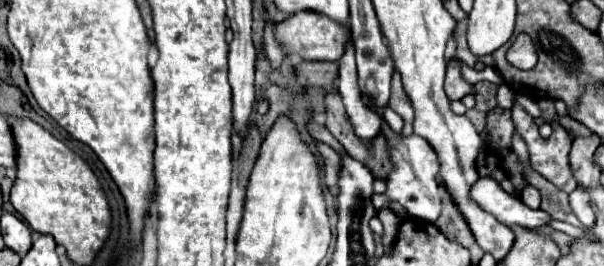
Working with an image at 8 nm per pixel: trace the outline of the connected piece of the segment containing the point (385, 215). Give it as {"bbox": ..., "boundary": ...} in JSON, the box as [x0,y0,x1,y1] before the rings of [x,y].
{"bbox":[378,207,400,247],"boundary":[[[382,207],[378,213],[378,219],[384,223],[384,243],[388,243],[388,247],[390,247],[390,243],[394,241],[394,237],[396,237],[396,231],[398,231],[398,223],[400,223],[400,219],[388,209],[388,207]]]}

